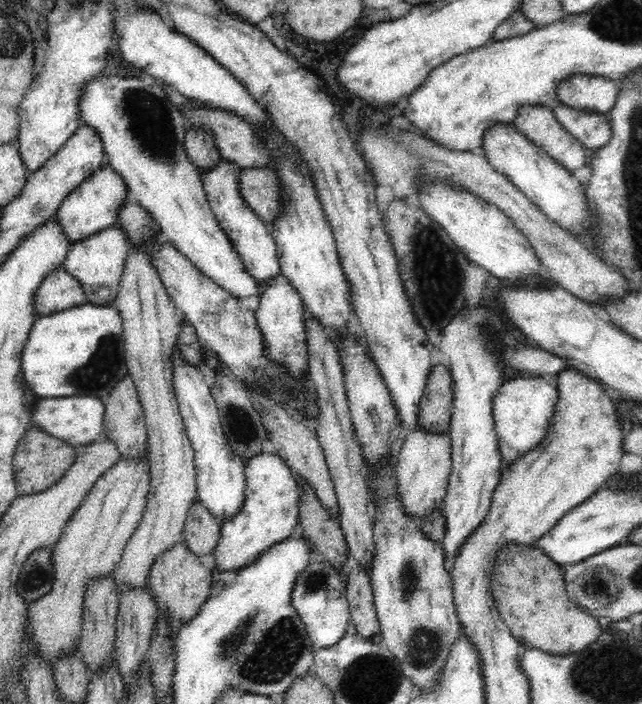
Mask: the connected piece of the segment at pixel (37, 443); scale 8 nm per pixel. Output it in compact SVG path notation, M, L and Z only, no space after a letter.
M31 425L22 435L13 458L17 494L42 493L43 490L54 486L72 466L75 459L75 450L76 448L66 441L61 441L42 429L36 428L36 425Z

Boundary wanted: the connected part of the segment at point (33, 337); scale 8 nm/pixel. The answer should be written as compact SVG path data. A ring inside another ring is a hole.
M86 302L83 306L57 311L52 315L38 316L32 324L32 328L28 334L28 340L26 340L26 343L24 344L24 350L22 350L20 354L21 375L24 378L25 384L28 385L29 390L32 390L38 398L58 398L74 395L97 396L98 398L102 398L102 396L108 396L111 393L111 390L115 389L118 385L118 382L129 375L128 367L126 366L123 342L123 319L112 304L104 306L92 305Z

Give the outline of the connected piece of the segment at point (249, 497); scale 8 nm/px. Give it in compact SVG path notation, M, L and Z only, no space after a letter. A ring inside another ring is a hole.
M260 453L247 460L244 502L232 519L222 521L220 538L212 550L216 561L213 570L216 573L243 569L271 546L298 532L300 485L294 476L278 453Z

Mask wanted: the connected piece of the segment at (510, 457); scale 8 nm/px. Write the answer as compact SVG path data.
M536 376L511 378L497 390L492 400L492 412L504 467L544 440L551 426L558 395L553 380Z

